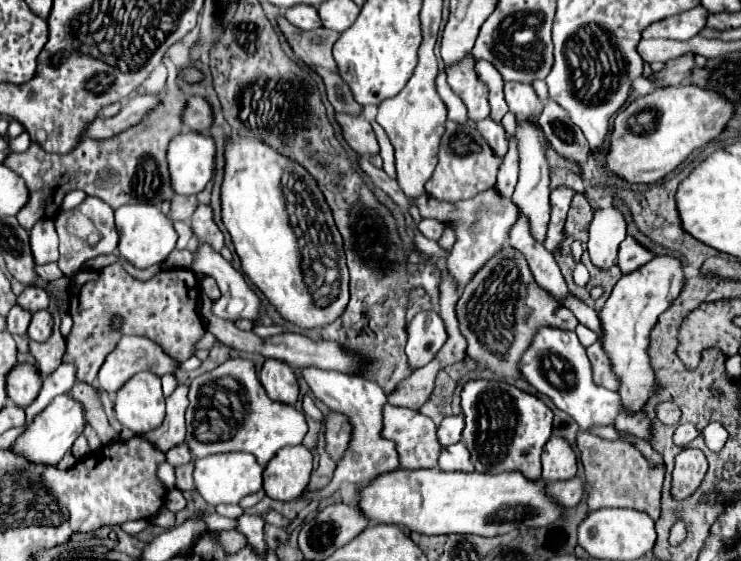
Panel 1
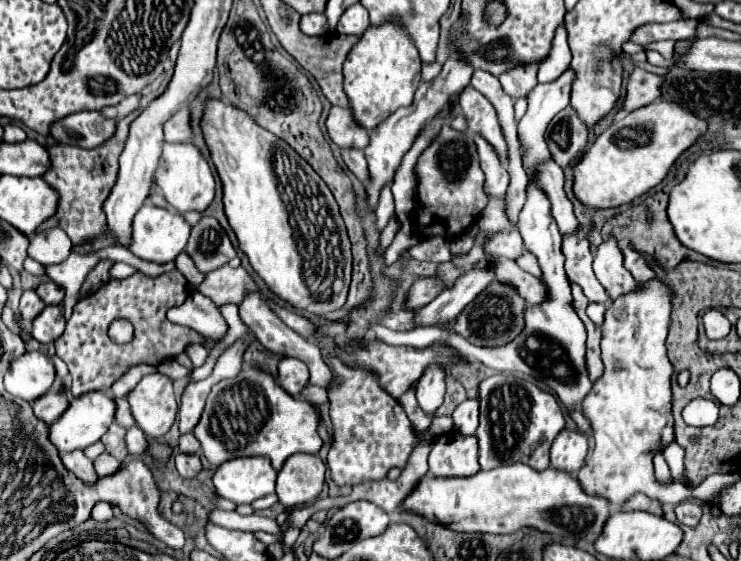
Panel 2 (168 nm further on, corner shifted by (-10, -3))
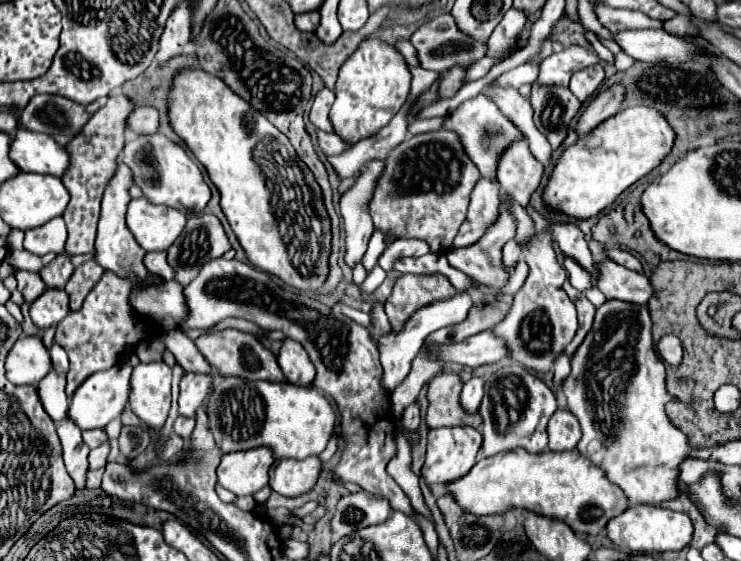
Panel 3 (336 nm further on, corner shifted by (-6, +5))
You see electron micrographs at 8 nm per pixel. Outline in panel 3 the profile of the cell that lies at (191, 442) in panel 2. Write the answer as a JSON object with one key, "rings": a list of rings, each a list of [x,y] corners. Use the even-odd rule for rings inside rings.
{"rings":[[[177,417],[173,429],[177,435],[181,435],[183,439],[189,439],[191,433],[193,433],[193,427],[195,427],[195,419],[189,419],[189,417]]]}

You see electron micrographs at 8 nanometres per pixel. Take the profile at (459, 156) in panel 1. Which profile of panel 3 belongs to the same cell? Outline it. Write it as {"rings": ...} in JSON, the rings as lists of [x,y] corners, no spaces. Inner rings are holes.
{"rings":[[[431,131],[423,135],[415,135],[409,141],[403,141],[397,145],[387,161],[383,175],[377,179],[375,191],[369,199],[369,215],[373,219],[373,225],[377,231],[381,231],[387,237],[393,239],[421,239],[431,247],[431,253],[447,253],[453,245],[453,237],[457,235],[461,223],[465,221],[467,207],[469,207],[469,195],[479,181],[479,171],[475,163],[465,155],[459,137],[453,131]]]}

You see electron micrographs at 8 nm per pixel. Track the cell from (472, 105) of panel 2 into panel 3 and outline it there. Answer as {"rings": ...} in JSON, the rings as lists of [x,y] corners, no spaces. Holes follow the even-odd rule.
{"rings":[[[513,143],[499,159],[497,177],[501,189],[519,205],[527,205],[533,191],[539,189],[543,165],[527,151],[527,143]]]}

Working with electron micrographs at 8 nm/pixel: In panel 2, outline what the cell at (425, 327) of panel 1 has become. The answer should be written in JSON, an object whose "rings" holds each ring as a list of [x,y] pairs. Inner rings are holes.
{"rings":[[[427,367],[417,381],[417,401],[425,413],[435,413],[443,403],[445,395],[445,369]]]}

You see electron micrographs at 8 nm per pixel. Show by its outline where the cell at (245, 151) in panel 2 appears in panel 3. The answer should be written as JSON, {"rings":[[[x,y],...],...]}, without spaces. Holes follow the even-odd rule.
{"rings":[[[193,67],[177,71],[167,95],[167,115],[171,129],[187,143],[191,153],[203,163],[211,181],[221,193],[221,209],[245,249],[249,261],[277,275],[287,285],[301,291],[317,291],[327,279],[327,257],[331,243],[331,223],[321,201],[321,189],[309,167],[297,157],[289,139],[267,117],[255,111],[245,99],[233,93],[219,77]]]}

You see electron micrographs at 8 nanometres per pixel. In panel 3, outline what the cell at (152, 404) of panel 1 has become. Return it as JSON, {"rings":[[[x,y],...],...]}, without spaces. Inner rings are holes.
{"rings":[[[163,361],[139,363],[131,377],[129,405],[133,413],[151,429],[165,425],[171,407],[171,367]]]}

